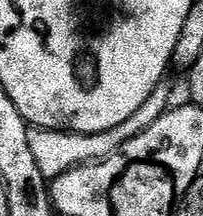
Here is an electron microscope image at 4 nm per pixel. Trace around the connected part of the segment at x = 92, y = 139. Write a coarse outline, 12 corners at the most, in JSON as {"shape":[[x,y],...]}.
{"shape":[[162,83],[110,131],[29,128],[38,171],[55,179],[105,161],[173,104]]}

